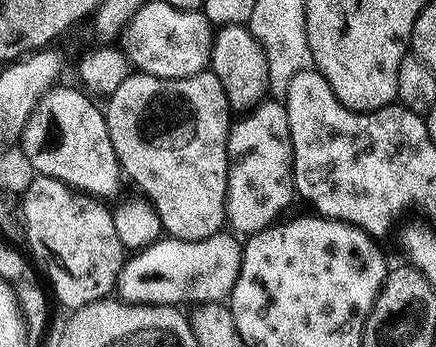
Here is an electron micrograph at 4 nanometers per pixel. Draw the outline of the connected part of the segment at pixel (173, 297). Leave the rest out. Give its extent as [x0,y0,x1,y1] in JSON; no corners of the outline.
[117,231,243,307]

